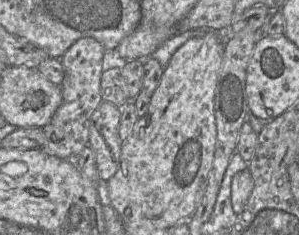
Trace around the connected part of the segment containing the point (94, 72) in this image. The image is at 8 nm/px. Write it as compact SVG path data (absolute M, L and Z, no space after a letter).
M84 37L77 40L64 53L60 61L65 76L60 85L62 103L52 116L51 121L43 127L45 143L41 148L44 153L63 160L75 159L89 144L90 119L102 102L101 75L105 49L94 38Z

